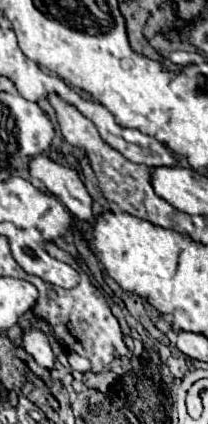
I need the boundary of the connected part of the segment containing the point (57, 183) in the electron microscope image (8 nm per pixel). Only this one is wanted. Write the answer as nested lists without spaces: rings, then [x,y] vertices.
[[[36,156],[28,164],[28,172],[32,180],[42,182],[54,196],[58,196],[78,220],[88,222],[88,218],[92,218],[92,198],[76,170],[58,164],[48,156]]]

